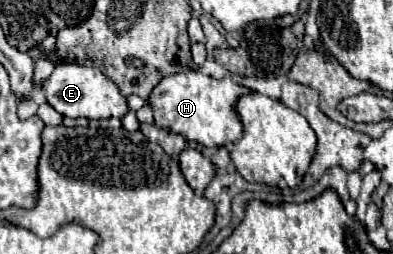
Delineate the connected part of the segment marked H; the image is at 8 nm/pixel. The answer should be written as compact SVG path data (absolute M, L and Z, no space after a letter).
M185 70L175 76L163 78L153 88L149 102L155 110L155 124L159 128L169 128L177 134L183 134L187 140L193 140L209 148L217 148L237 142L243 136L243 124L235 110L235 104L243 94L249 92L253 90L239 84L231 76L215 80L203 74L201 70Z

